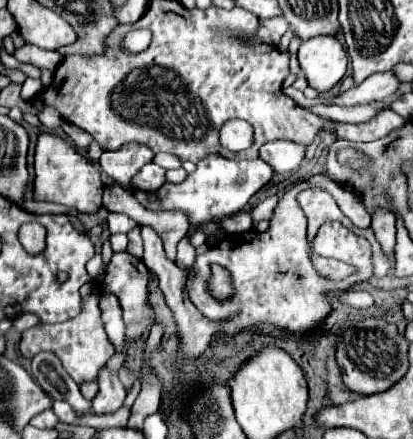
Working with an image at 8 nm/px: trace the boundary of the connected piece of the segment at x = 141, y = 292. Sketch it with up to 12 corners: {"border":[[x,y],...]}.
{"border":[[112,256],[104,286],[120,300],[128,348],[150,330],[148,268]]}

